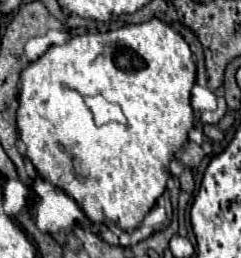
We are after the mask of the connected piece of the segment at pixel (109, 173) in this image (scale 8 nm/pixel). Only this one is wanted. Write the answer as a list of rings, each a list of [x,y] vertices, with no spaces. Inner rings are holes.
[[[152,18],[152,20],[142,22],[141,24],[122,26],[122,28],[114,30],[114,32],[74,36],[74,38],[70,38],[68,42],[64,42],[64,44],[60,44],[60,46],[50,46],[50,50],[46,50],[46,54],[42,54],[42,58],[38,58],[36,62],[30,62],[28,68],[24,68],[22,74],[20,74],[20,94],[18,94],[16,122],[18,122],[20,140],[26,144],[26,156],[32,160],[32,164],[36,166],[39,177],[44,178],[46,182],[50,182],[50,184],[54,184],[54,186],[58,186],[58,188],[62,188],[62,190],[66,190],[66,194],[70,194],[70,196],[78,202],[78,206],[82,208],[82,212],[84,212],[94,224],[110,220],[110,222],[114,222],[114,224],[116,224],[118,228],[122,228],[122,230],[132,230],[132,228],[136,228],[136,226],[142,224],[144,216],[150,212],[150,208],[156,204],[156,200],[160,198],[160,194],[166,190],[166,182],[168,182],[168,178],[170,178],[170,174],[168,174],[170,158],[172,158],[172,154],[174,154],[178,148],[184,146],[184,142],[186,142],[186,138],[188,138],[188,130],[192,128],[194,114],[192,114],[192,106],[190,106],[190,90],[192,90],[192,86],[194,86],[194,74],[196,74],[196,66],[194,66],[194,62],[192,62],[192,54],[190,54],[188,44],[184,42],[184,38],[182,38],[178,32],[174,32],[170,26],[166,26],[166,24],[160,22],[158,18]],[[60,82],[66,82],[68,88],[72,88],[72,90],[76,90],[76,92],[80,92],[80,94],[82,94],[82,90],[102,90],[102,94],[106,94],[108,98],[114,98],[114,102],[122,102],[122,108],[120,108],[118,104],[114,104],[114,102],[108,102],[108,100],[106,100],[104,96],[100,96],[100,94],[90,97],[82,96],[82,104],[84,104],[86,108],[90,108],[90,114],[92,114],[94,122],[92,122],[92,120],[86,120],[86,114],[84,114],[84,116],[82,116],[82,114],[80,114],[80,116],[78,116],[78,114],[76,114],[76,116],[70,114],[70,116],[68,116],[68,114],[66,114],[68,108],[56,104],[56,88],[60,86]],[[108,122],[118,122],[118,124],[123,125],[120,126],[120,139],[116,131],[98,130],[98,126],[107,125]]]

